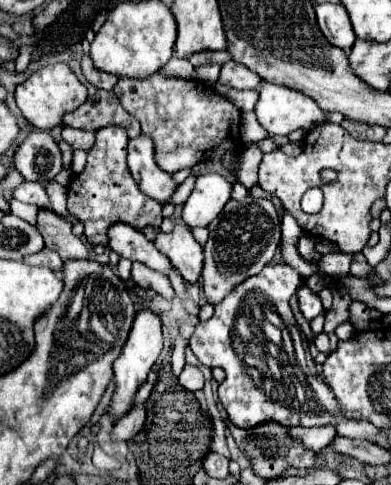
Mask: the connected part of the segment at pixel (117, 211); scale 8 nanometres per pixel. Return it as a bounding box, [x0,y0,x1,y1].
[67,126,161,246]

